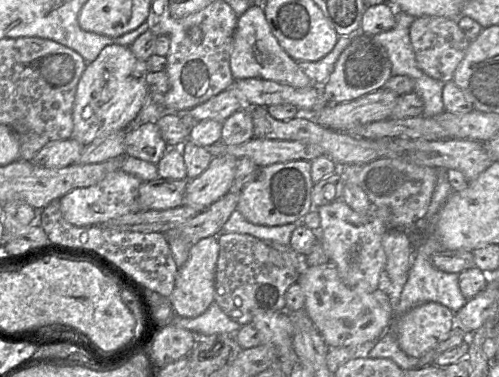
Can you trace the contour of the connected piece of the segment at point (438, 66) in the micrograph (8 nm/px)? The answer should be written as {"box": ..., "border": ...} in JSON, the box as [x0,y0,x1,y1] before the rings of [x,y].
{"box":[410,16,471,83],"border":[[[434,16],[416,18],[410,26],[410,40],[419,68],[430,77],[445,83],[452,81],[471,41],[458,26],[457,19]]]}

